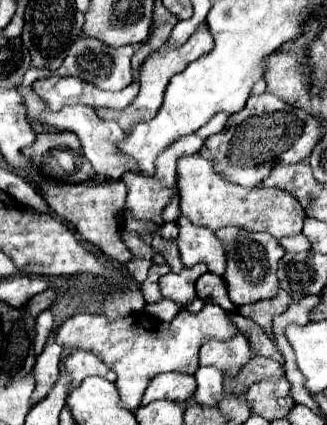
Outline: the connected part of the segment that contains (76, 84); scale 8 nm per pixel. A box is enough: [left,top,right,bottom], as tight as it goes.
[33,75,139,111]

